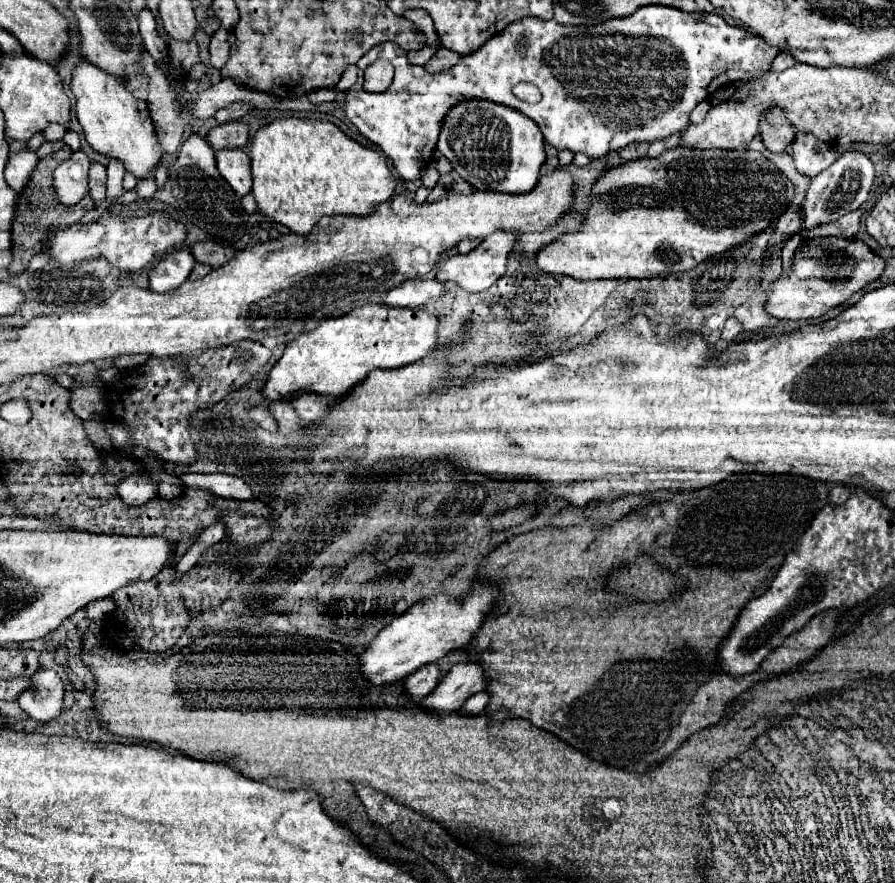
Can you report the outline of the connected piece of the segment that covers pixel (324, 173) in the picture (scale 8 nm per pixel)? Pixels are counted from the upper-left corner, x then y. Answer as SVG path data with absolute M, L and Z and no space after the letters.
M288 117L262 125L252 137L250 163L254 181L252 195L256 197L260 213L300 235L308 235L324 215L368 215L378 203L388 201L396 187L386 159L346 137L334 123L320 119L310 121Z

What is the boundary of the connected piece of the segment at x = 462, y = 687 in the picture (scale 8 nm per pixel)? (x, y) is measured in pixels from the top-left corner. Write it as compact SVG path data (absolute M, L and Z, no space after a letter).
M466 659L448 671L438 687L424 699L424 707L430 707L432 711L458 711L468 697L484 691L486 687L484 667L472 659Z

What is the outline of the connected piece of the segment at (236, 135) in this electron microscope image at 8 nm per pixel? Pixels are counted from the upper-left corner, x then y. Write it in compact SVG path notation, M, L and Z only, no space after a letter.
M240 121L222 123L222 125L212 127L206 139L208 139L208 143L212 145L214 151L238 149L238 147L244 147L246 141L248 141L248 127Z

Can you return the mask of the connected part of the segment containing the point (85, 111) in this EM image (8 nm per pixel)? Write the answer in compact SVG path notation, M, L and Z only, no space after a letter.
M82 59L72 71L70 89L76 97L76 117L84 129L84 137L92 149L116 157L124 163L126 171L134 177L146 177L146 173L156 167L162 157L162 147L156 139L156 131L148 113L146 103L128 93L116 75L100 71L88 59Z

